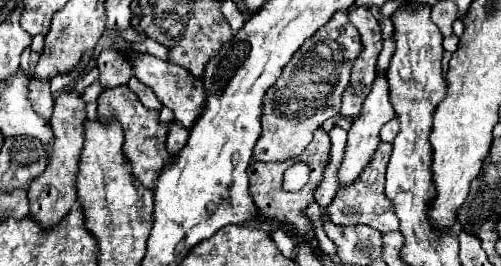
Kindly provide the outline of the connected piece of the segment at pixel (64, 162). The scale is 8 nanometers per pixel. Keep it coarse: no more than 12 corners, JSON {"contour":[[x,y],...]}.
{"contour":[[56,97],[52,157],[30,183],[30,215],[56,225],[76,205],[86,103]]}

